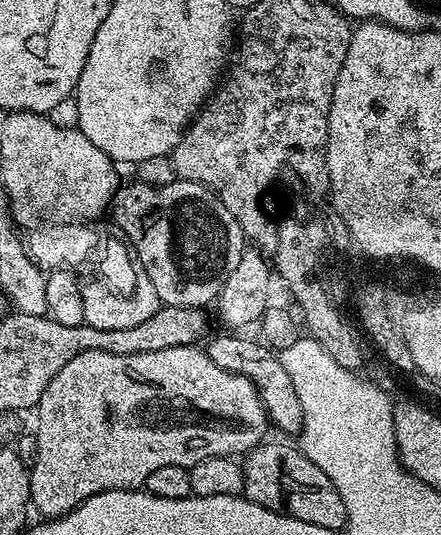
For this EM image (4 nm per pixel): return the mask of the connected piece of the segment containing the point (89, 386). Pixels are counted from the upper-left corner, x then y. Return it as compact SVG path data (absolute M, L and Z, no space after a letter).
M196 345L171 347L170 349L158 349L150 353L134 353L133 355L87 351L74 357L74 361L70 361L70 365L62 365L62 369L56 374L54 381L50 381L50 385L46 385L40 402L34 408L34 414L36 414L34 442L37 445L37 457L30 463L32 480L30 481L29 493L31 506L35 509L37 507L44 514L41 516L64 515L67 511L73 511L75 507L82 505L82 501L94 497L99 491L130 491L143 488L150 473L154 473L154 469L158 469L162 465L191 468L206 458L243 456L252 448L265 442L267 435L264 434L267 433L268 427L270 428L270 420L267 409L264 407L261 392L257 390L255 384L248 377L219 368L208 356L207 350L200 348L199 351L198 347Z

